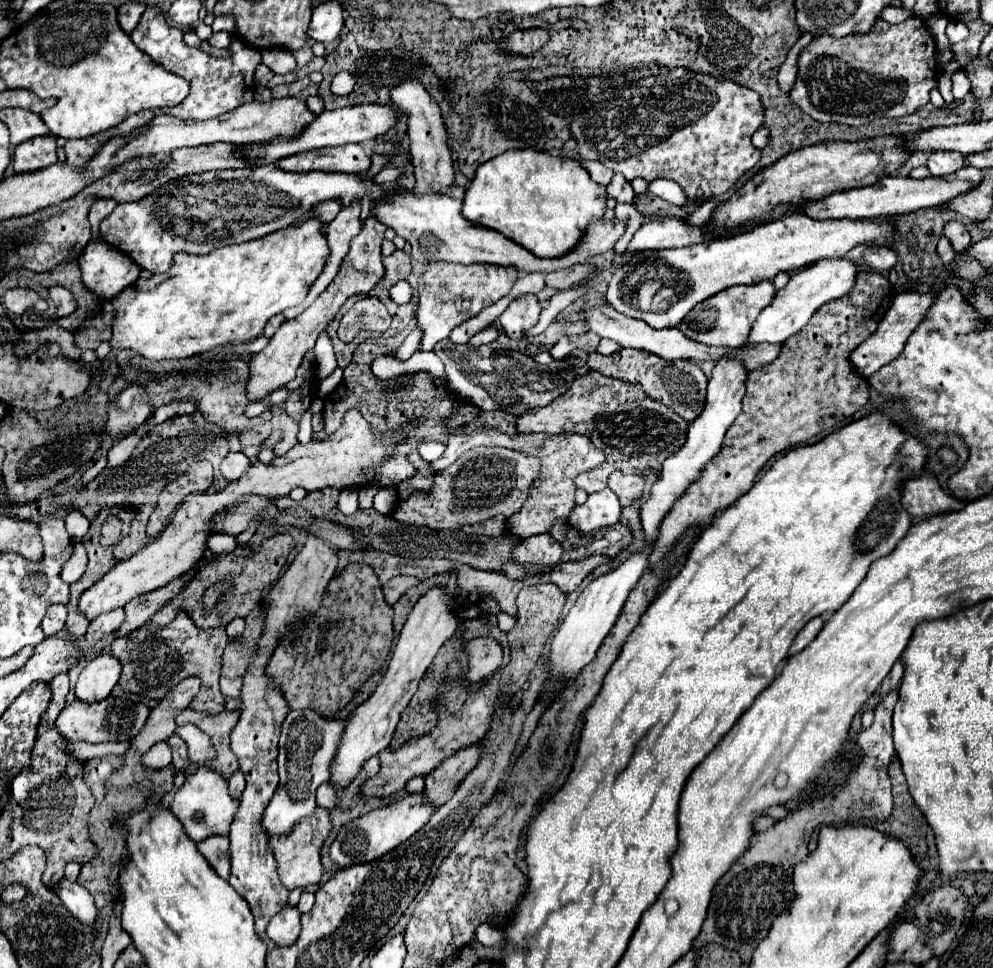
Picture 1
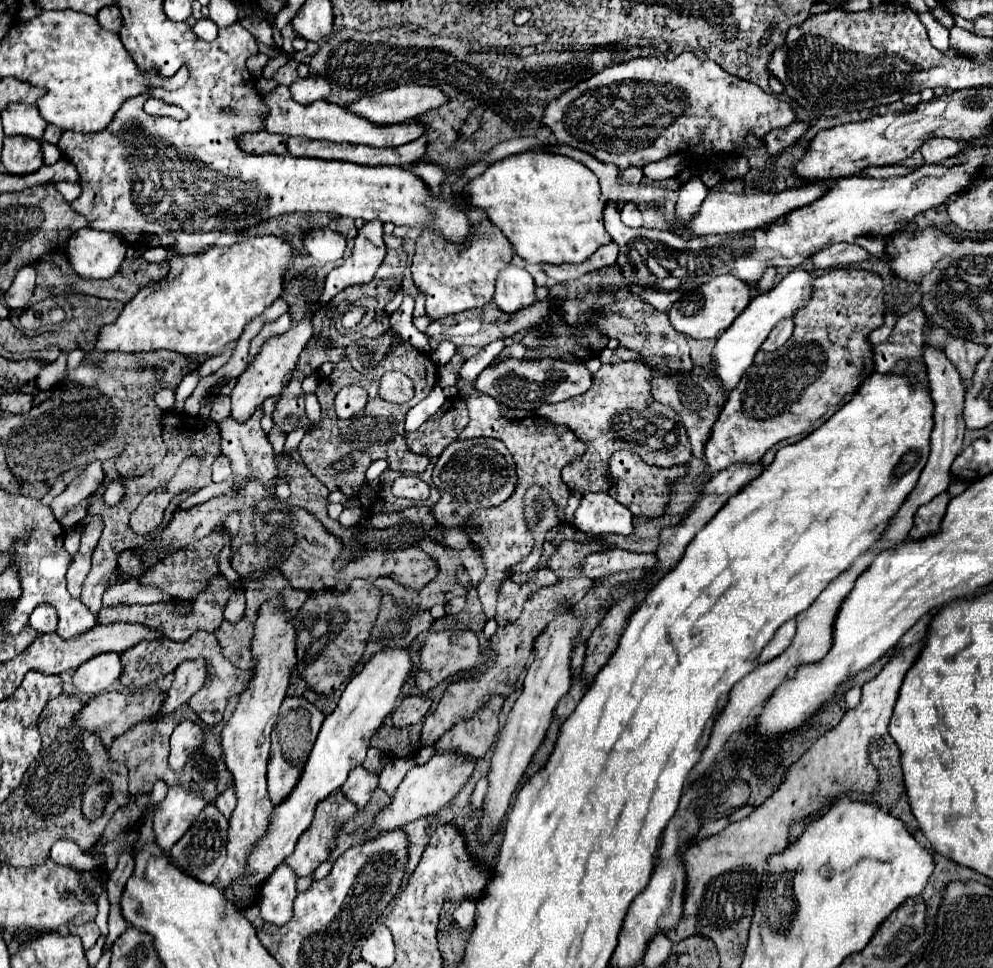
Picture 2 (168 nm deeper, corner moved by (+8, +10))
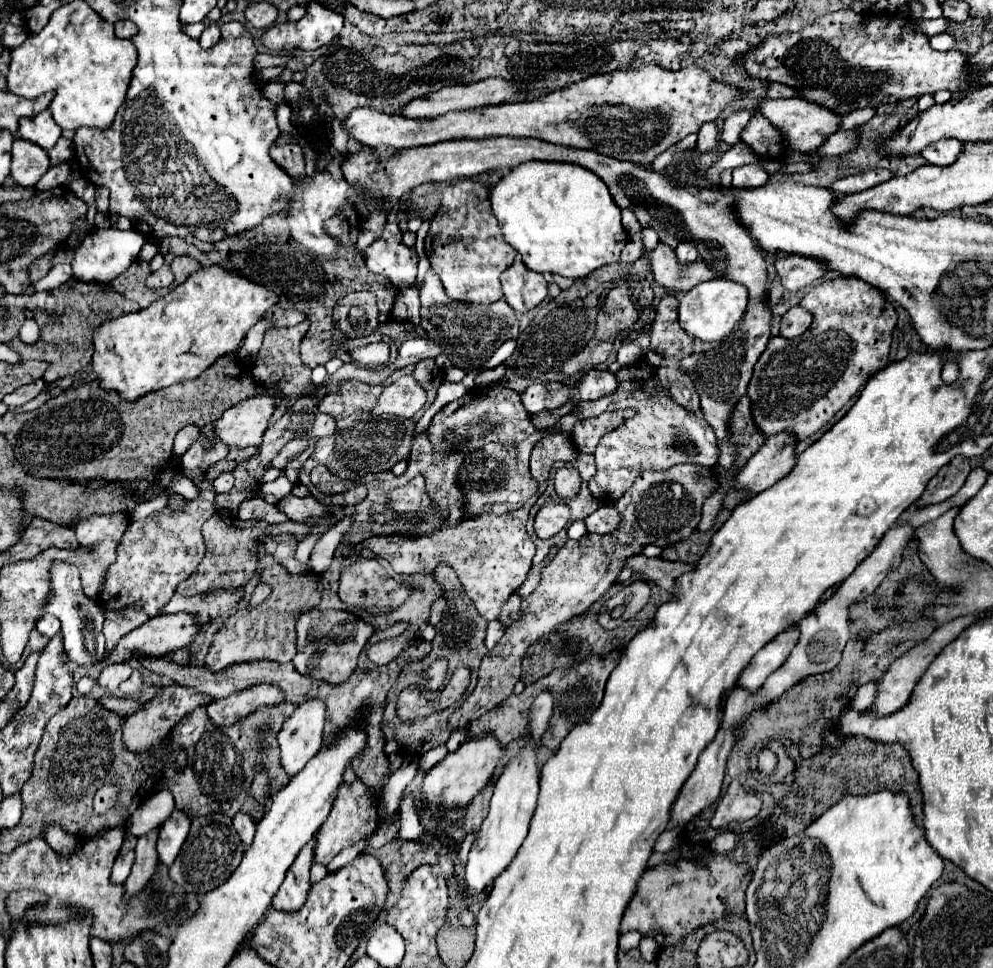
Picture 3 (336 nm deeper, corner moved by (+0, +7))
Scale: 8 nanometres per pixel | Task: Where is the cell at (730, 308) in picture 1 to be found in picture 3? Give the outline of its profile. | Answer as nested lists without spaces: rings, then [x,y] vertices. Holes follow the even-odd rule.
[[[713,278],[713,280],[701,282],[695,288],[691,288],[689,292],[679,296],[679,322],[681,322],[681,328],[689,336],[699,338],[699,340],[707,340],[707,342],[721,340],[743,318],[747,300],[749,300],[747,298],[747,288],[743,288],[743,284],[735,284],[733,280]]]

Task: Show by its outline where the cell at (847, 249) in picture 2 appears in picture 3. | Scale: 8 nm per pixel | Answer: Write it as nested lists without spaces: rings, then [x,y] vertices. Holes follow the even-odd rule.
[[[785,256],[775,262],[775,270],[781,284],[791,292],[811,286],[817,278],[827,272],[827,268],[823,268],[823,264],[819,264],[817,260],[803,256]]]

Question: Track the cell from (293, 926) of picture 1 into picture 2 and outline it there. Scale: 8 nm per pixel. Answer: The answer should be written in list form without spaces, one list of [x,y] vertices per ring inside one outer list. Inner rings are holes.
[[[283,863],[267,879],[259,897],[259,909],[265,923],[285,925],[287,921],[291,921],[293,899],[297,895],[295,881],[295,873],[291,873],[291,869],[287,869]]]

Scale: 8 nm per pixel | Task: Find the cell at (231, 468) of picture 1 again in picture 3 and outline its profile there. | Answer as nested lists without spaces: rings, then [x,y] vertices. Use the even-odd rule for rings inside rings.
[[[231,472],[219,474],[219,478],[213,480],[213,486],[215,486],[215,492],[217,492],[217,494],[229,492],[229,490],[233,488],[233,474],[231,474]]]

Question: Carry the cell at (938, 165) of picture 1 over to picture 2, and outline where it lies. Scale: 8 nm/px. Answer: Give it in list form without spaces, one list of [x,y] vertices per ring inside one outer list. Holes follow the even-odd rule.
[[[931,139],[921,147],[925,163],[941,163],[955,153],[961,153],[961,145],[955,139]]]

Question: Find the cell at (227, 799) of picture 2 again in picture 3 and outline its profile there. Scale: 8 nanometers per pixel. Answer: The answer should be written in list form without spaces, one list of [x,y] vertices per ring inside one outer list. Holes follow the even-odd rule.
[[[235,816],[233,818],[233,828],[235,832],[239,834],[239,838],[245,842],[245,844],[251,844],[253,842],[253,836],[255,836],[255,822],[249,818],[249,816]]]

